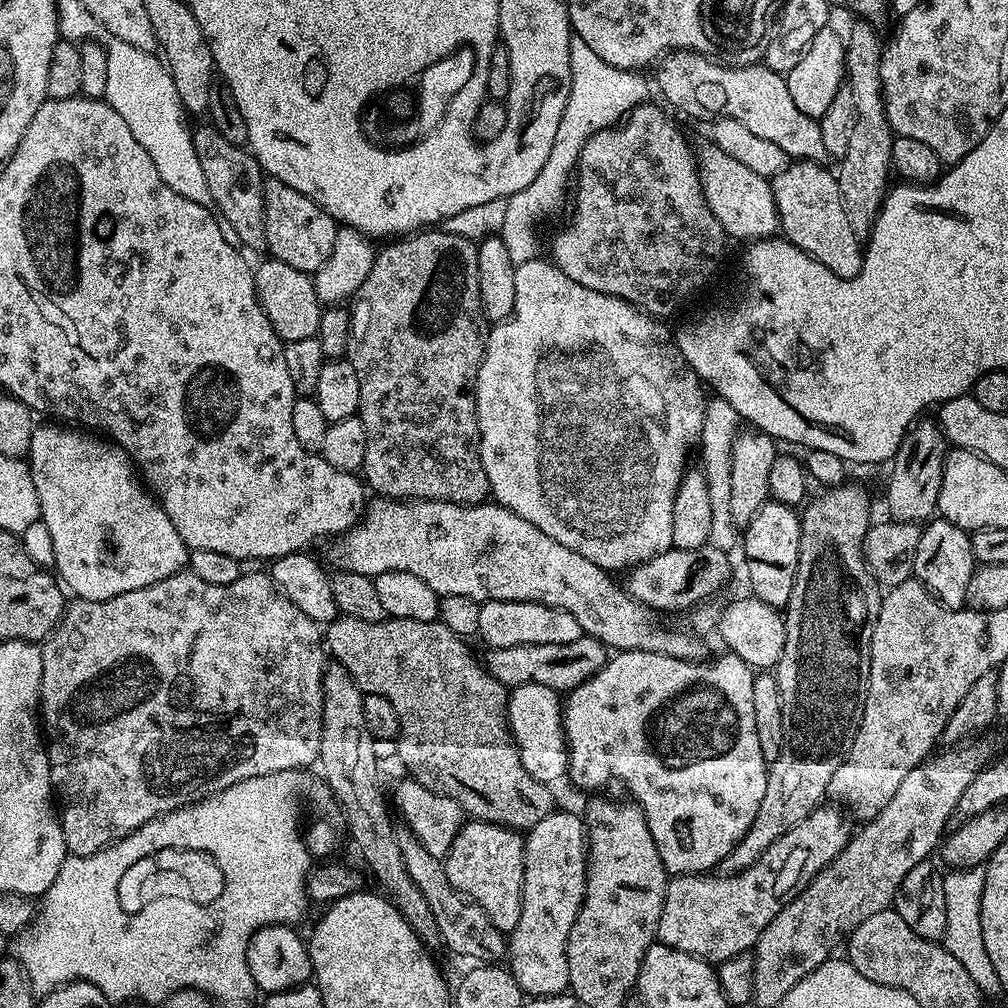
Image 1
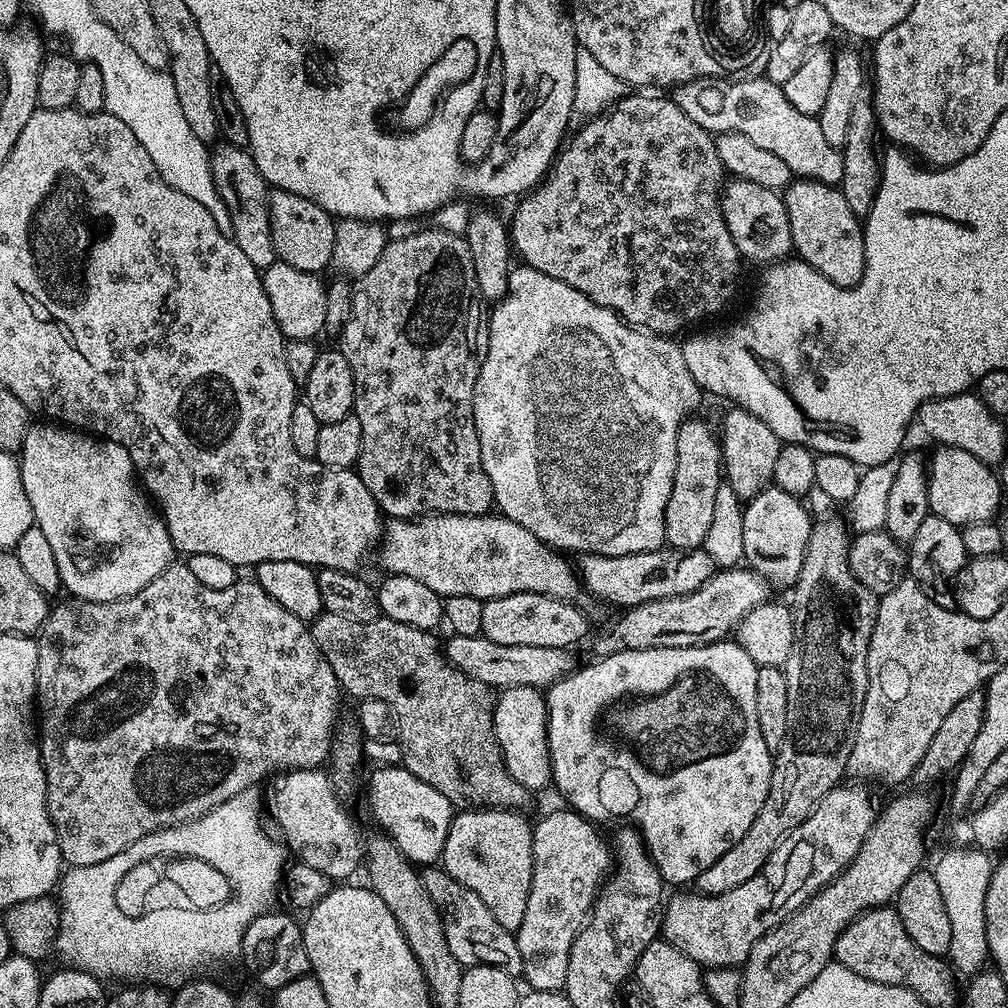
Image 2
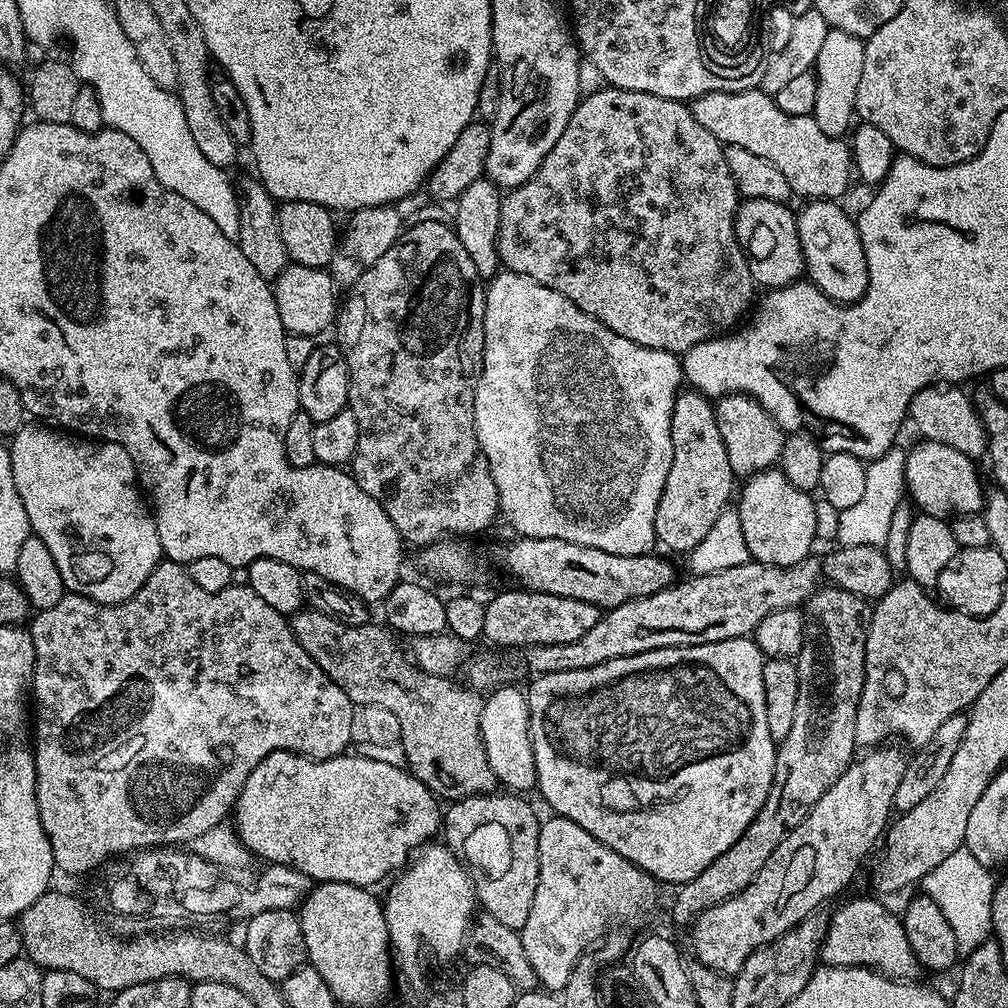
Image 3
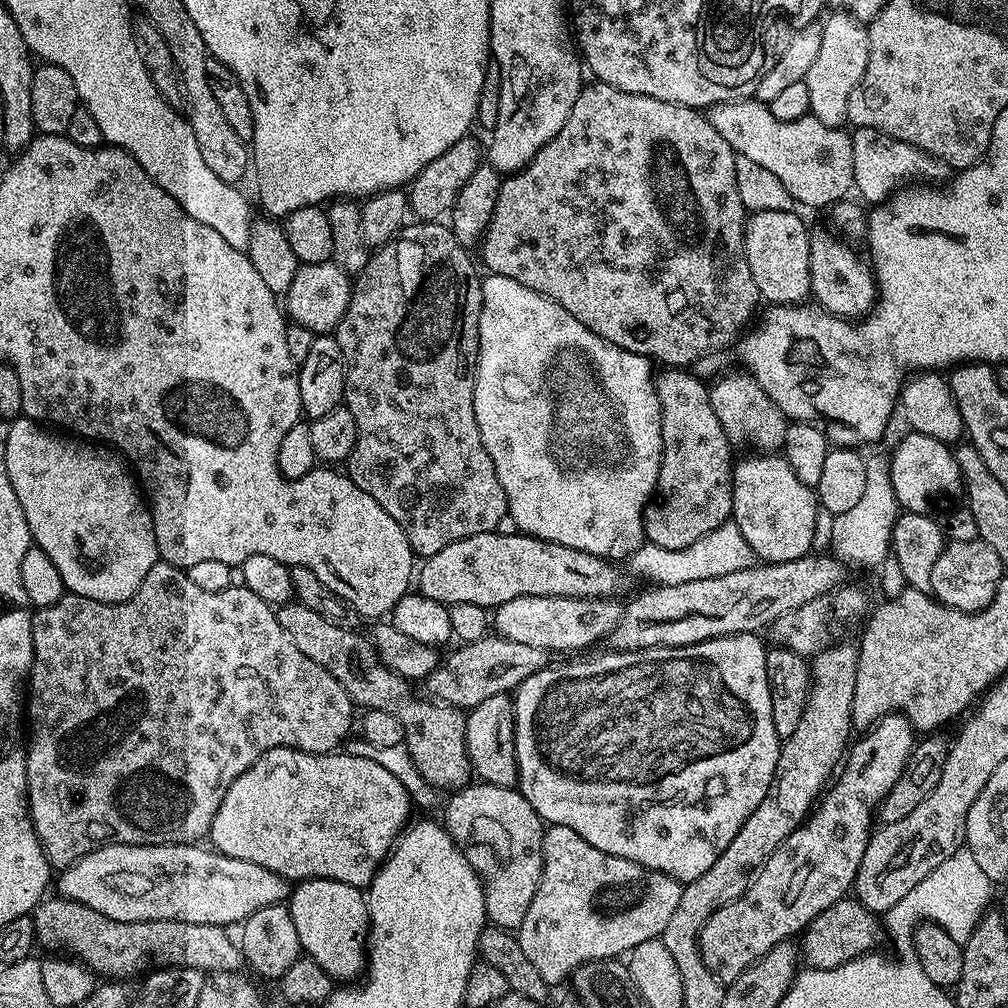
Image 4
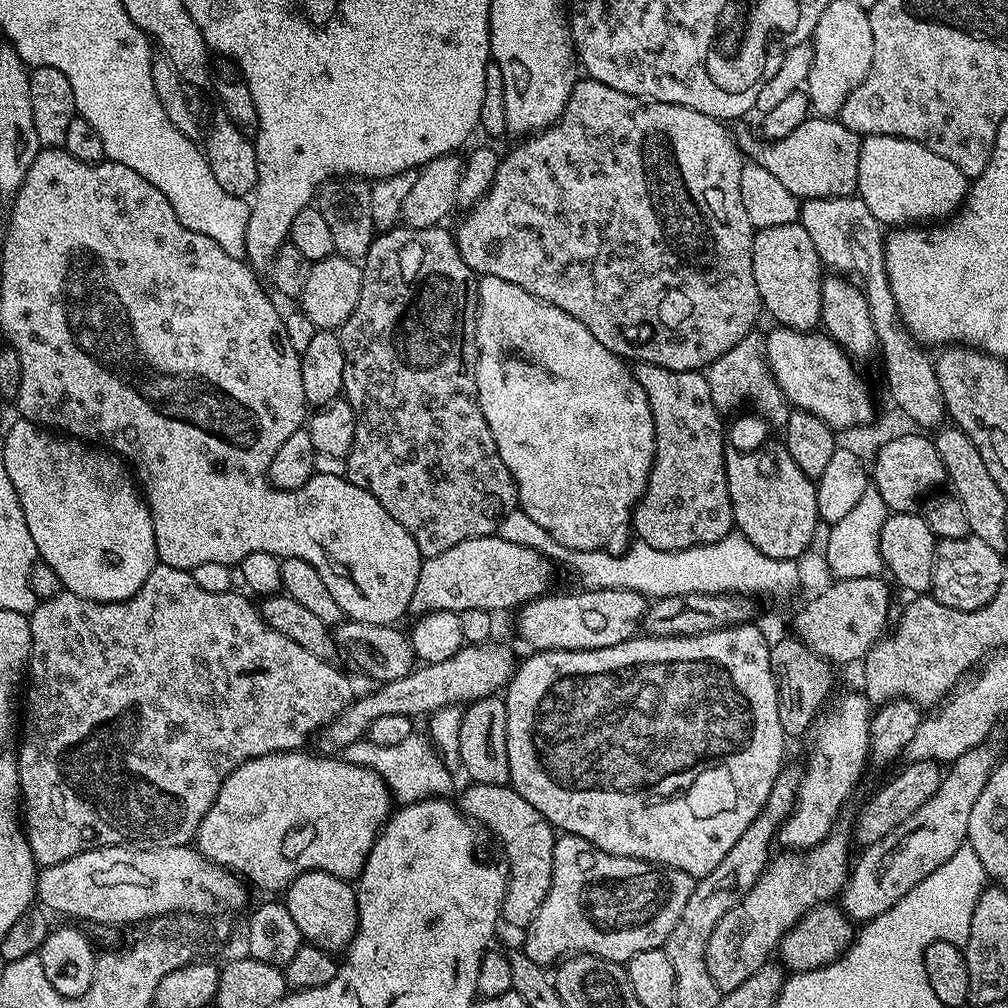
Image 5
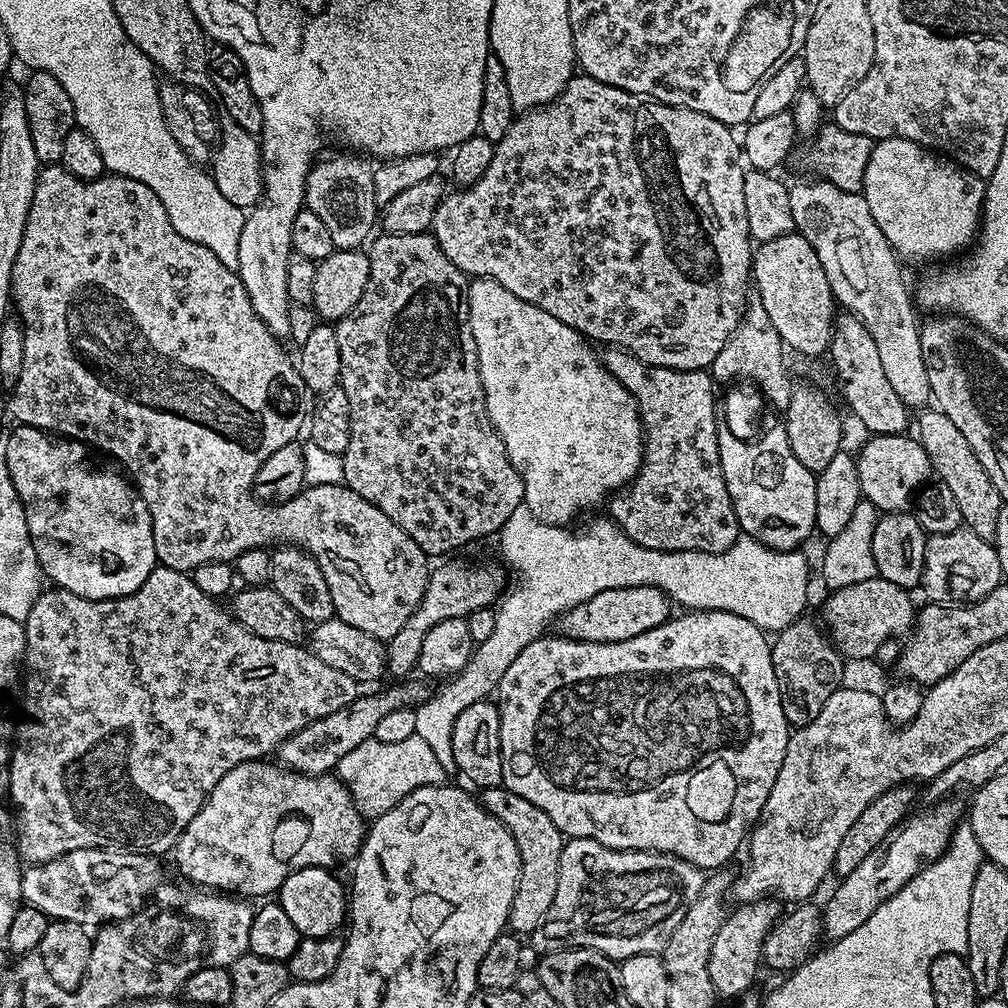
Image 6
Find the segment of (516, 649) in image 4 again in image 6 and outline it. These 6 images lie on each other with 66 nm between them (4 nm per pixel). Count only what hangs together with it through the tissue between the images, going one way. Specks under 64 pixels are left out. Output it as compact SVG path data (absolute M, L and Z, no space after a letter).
M408 678L403 682L392 682L389 688L381 692L372 692L369 696L357 695L354 702L342 706L342 710L334 710L334 714L326 714L326 718L318 718L310 722L310 726L302 726L290 738L280 743L278 749L278 760L285 769L293 772L301 772L307 776L323 776L336 770L339 760L350 750L355 749L374 737L374 726L385 714L391 714L399 708L410 708L421 704L430 695L430 688L423 684L423 679Z

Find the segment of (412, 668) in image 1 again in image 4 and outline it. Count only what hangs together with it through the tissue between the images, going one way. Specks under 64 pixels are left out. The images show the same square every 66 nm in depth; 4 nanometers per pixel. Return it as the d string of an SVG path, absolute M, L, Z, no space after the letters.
M299 602L282 604L276 608L276 617L278 626L290 634L290 642L294 642L310 662L318 662L318 666L330 670L330 674L342 682L352 696L353 705L360 707L361 704L364 710L377 708L393 712L404 727L404 744L427 783L440 790L455 790L465 787L473 779L474 769L466 744L467 719L461 709L428 698L415 700L408 689L411 688L409 681L397 672L391 672L370 651L367 635L359 636L359 631L345 630L342 625L310 610L310 606Z

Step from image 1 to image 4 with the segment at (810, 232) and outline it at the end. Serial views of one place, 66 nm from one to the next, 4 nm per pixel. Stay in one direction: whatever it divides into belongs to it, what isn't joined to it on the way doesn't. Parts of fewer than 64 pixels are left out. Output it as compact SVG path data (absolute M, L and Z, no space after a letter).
M831 231L828 232L815 233L810 242L812 296L815 303L832 316L856 322L867 316L876 303L876 278L871 267L856 257L854 249L847 248L843 239L837 238Z

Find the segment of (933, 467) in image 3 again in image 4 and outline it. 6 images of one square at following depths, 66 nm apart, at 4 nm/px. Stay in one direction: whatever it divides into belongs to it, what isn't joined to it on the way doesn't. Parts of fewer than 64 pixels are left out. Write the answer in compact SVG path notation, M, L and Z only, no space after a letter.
M909 431L896 444L888 460L891 482L894 486L896 501L905 512L929 515L933 510L932 503L939 496L961 495L962 483L958 462L953 449L943 444L938 438L930 438L921 432Z

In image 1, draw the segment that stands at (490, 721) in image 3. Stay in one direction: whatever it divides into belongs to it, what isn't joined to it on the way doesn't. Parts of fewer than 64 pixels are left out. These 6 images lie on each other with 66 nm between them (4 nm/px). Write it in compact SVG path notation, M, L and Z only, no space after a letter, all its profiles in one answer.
M527 684L508 693L508 729L530 778L549 786L568 776L568 741L564 738L562 696L550 686Z

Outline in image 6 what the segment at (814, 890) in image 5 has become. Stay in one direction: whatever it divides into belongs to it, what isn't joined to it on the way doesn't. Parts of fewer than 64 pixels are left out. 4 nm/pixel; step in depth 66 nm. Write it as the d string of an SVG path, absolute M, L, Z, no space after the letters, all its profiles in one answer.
M765 898L755 900L752 904L738 906L734 912L729 911L725 915L722 926L714 938L714 946L710 946L710 962L708 963L710 966L710 982L714 982L717 997L733 996L733 998L739 998L753 987L752 983L756 980L756 971L761 971L762 968L762 946L766 942L766 934L770 934L770 930L782 915L782 908L779 908L779 906L781 907L775 899Z

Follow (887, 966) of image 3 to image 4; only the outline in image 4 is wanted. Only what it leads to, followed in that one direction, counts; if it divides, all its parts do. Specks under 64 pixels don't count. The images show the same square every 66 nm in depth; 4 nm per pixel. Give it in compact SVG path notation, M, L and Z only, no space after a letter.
M845 898L837 902L834 906L830 906L826 910L822 910L822 914L808 923L807 928L802 933L802 941L804 940L804 948L802 944L802 960L808 968L821 968L822 970L830 970L842 966L846 962L850 962L856 956L865 955L877 947L876 943L880 940L880 928L882 932L882 924L880 924L875 915L867 912L860 901L855 898Z

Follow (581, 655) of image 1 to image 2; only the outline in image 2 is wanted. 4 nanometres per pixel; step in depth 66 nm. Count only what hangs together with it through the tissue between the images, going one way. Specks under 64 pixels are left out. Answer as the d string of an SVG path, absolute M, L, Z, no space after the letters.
M483 634L478 636L447 637L442 651L449 664L462 670L470 678L487 684L493 690L530 686L547 689L548 685L558 682L562 677L575 672L578 667L575 651L550 646L502 646L502 642L490 642Z

